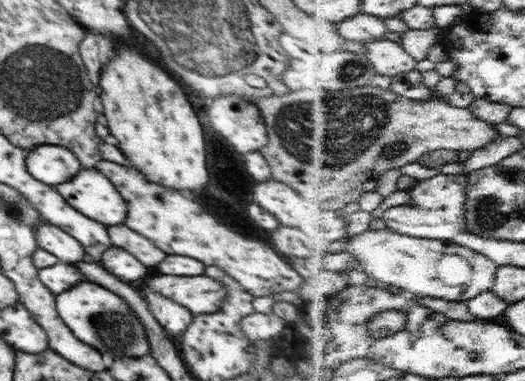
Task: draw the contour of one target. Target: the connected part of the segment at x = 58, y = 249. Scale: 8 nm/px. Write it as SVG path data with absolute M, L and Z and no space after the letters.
M46 223L36 227L36 241L39 249L46 250L64 262L80 262L84 260L84 248L72 236L62 232L60 228Z

